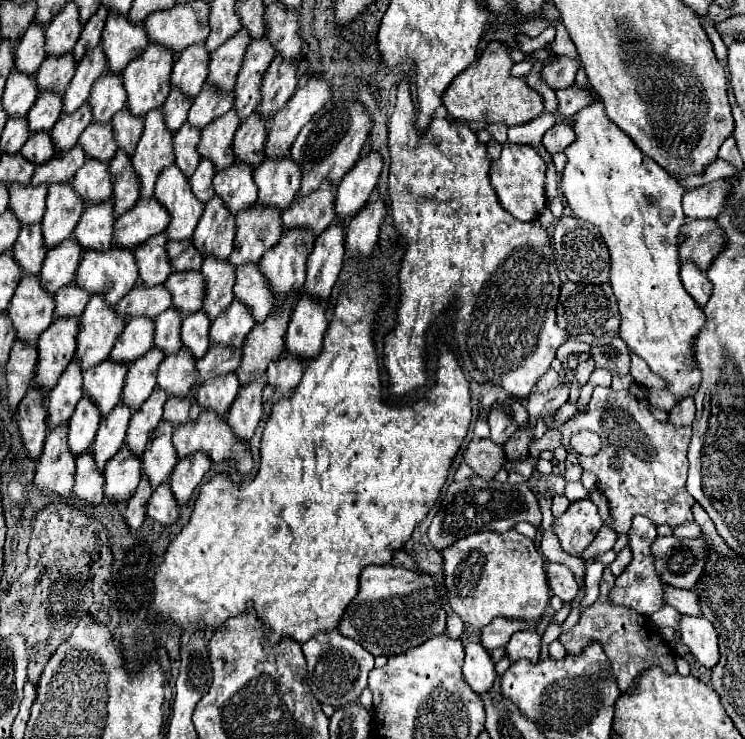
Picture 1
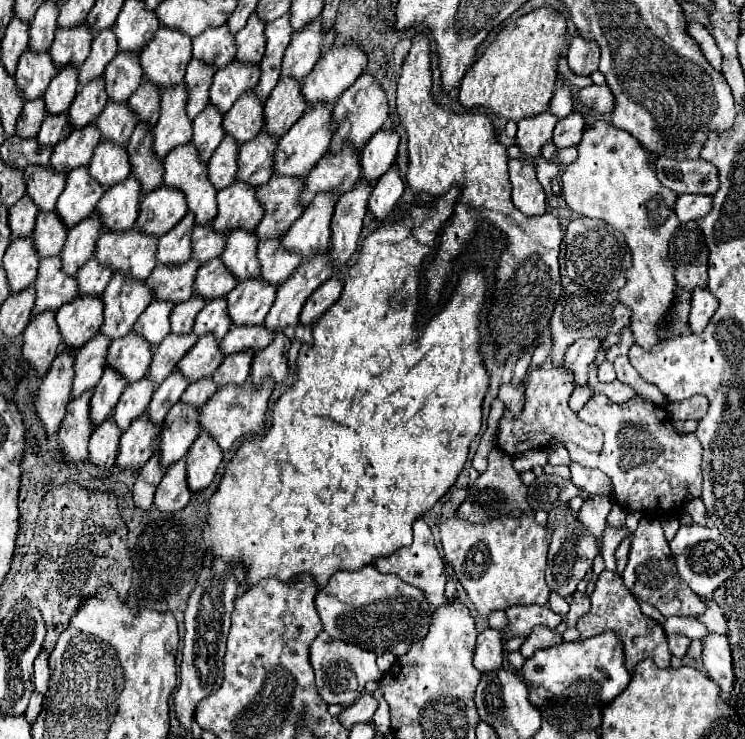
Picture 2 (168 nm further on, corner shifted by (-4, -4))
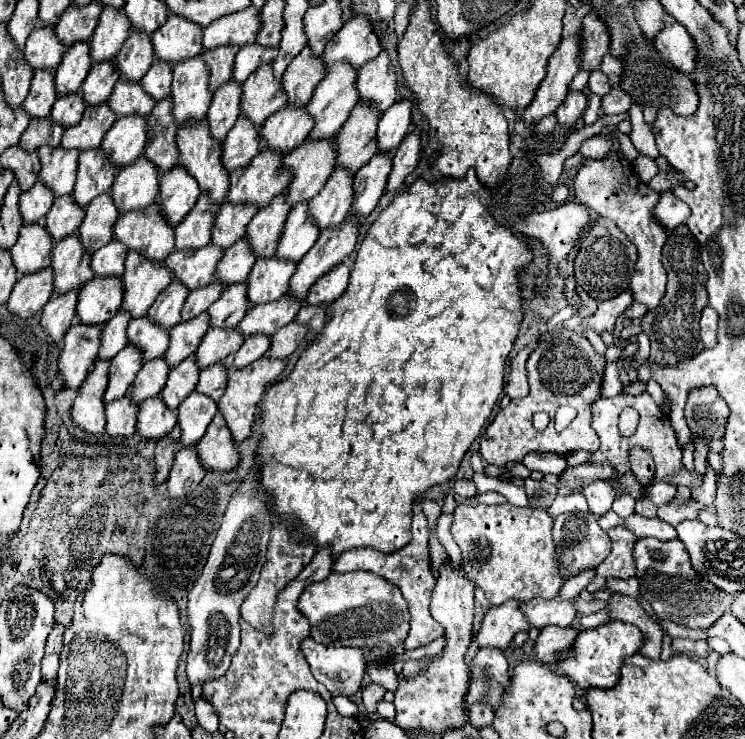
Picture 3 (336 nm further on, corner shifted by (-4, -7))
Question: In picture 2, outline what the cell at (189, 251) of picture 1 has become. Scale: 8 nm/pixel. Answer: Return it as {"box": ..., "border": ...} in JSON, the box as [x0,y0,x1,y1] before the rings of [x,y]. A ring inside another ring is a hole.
{"box":[192,227,226,263],"border":[[[194,227],[192,231],[192,259],[206,263],[224,249],[226,235],[214,233],[210,227]]]}

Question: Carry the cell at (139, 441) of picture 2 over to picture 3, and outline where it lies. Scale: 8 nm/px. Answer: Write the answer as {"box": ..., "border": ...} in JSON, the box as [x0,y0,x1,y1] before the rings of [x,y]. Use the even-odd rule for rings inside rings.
{"box":[136,396,178,440],"border":[[[156,396],[156,398],[144,400],[140,404],[136,430],[146,440],[160,440],[162,436],[166,436],[174,428],[176,420],[178,420],[176,412],[166,408],[162,396]]]}

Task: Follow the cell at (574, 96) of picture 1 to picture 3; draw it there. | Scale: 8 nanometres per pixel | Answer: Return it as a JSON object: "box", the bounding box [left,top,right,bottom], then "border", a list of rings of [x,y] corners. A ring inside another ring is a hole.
{"box":[602,86,630,114],"border":[[[614,86],[610,90],[608,96],[602,98],[602,110],[604,114],[620,114],[620,112],[628,112],[630,110],[630,96],[628,92],[622,92],[618,86]]]}

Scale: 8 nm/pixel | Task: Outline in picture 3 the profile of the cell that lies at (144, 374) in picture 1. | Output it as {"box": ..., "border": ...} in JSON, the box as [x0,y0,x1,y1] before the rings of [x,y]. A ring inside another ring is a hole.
{"box":[166,312,208,366],"border":[[[202,312],[200,316],[170,328],[170,348],[166,352],[166,362],[170,366],[178,366],[184,358],[196,352],[198,344],[208,332],[208,318],[208,312]]]}

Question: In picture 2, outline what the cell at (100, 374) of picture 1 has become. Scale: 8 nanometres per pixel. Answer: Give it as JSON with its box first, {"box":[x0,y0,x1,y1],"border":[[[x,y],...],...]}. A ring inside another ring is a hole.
{"box":[106,333,152,383],"border":[[[130,333],[110,343],[106,353],[106,367],[120,373],[128,383],[142,379],[152,361],[152,347],[142,337]]]}

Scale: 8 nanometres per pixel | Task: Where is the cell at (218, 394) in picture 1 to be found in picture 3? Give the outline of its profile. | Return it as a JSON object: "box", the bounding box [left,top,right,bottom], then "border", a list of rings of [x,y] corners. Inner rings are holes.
{"box":[224,336,270,368],"border":[[[248,336],[240,350],[224,360],[228,368],[242,368],[262,358],[270,350],[270,336]]]}

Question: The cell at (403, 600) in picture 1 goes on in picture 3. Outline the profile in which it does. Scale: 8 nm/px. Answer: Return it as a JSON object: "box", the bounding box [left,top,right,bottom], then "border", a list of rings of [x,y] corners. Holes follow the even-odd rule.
{"box":[298,572,410,654],"border":[[[332,572],[326,580],[310,584],[298,598],[298,610],[310,622],[310,638],[324,646],[378,646],[388,644],[404,654],[402,642],[410,628],[410,614],[402,592],[374,572]]]}

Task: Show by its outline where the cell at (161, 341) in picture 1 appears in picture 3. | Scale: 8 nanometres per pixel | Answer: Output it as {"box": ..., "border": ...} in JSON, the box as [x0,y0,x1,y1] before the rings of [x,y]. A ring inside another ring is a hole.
{"box":[182,280,224,320],"border":[[[212,280],[206,288],[196,288],[194,292],[190,292],[186,298],[186,304],[182,308],[182,320],[190,320],[190,318],[202,314],[204,310],[208,310],[208,306],[212,302],[216,302],[222,292],[224,292],[224,288],[222,288],[222,284],[218,284],[218,280]]]}

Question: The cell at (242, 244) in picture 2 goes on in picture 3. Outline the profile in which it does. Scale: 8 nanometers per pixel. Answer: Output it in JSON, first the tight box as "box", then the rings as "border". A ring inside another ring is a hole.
{"box":[246,192,292,258],"border":[[[286,192],[258,212],[246,228],[246,238],[252,244],[252,250],[258,258],[272,258],[278,248],[278,236],[282,234],[282,224],[292,208],[286,208]]]}

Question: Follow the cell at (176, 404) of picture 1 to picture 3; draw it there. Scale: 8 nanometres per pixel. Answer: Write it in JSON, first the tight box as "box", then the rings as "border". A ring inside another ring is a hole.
{"box":[196,364,228,402],"border":[[[212,364],[210,368],[202,370],[196,390],[218,402],[226,390],[226,376],[228,368],[224,364]]]}

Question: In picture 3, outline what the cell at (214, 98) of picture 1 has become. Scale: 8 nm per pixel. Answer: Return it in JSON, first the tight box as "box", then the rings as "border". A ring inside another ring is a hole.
{"box":[232,44,278,84],"border":[[[260,44],[242,46],[240,52],[236,54],[234,76],[232,76],[232,78],[242,84],[258,66],[270,64],[276,54],[278,54],[278,48],[262,48]]]}

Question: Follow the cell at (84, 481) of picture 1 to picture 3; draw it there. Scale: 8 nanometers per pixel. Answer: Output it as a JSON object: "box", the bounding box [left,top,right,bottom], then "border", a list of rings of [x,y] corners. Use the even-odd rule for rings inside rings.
{"box":[106,394,140,436],"border":[[[130,394],[110,402],[106,406],[106,432],[110,436],[128,436],[136,432],[138,408],[140,406],[130,400]]]}

